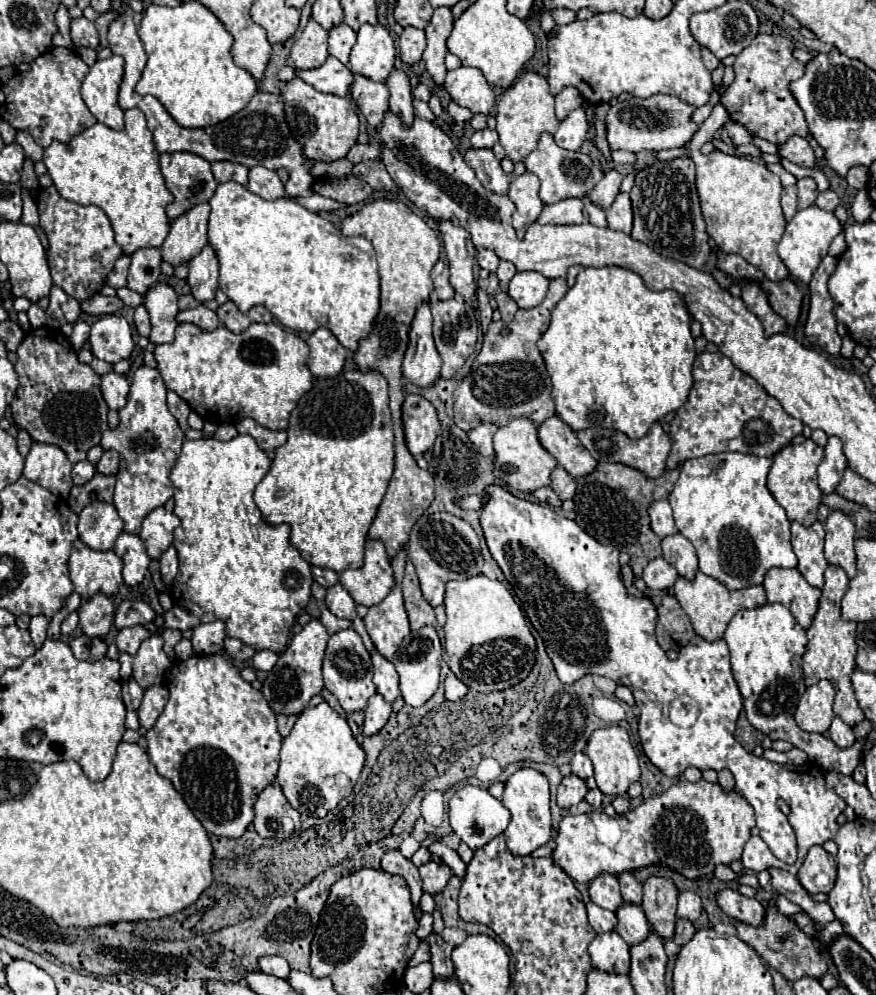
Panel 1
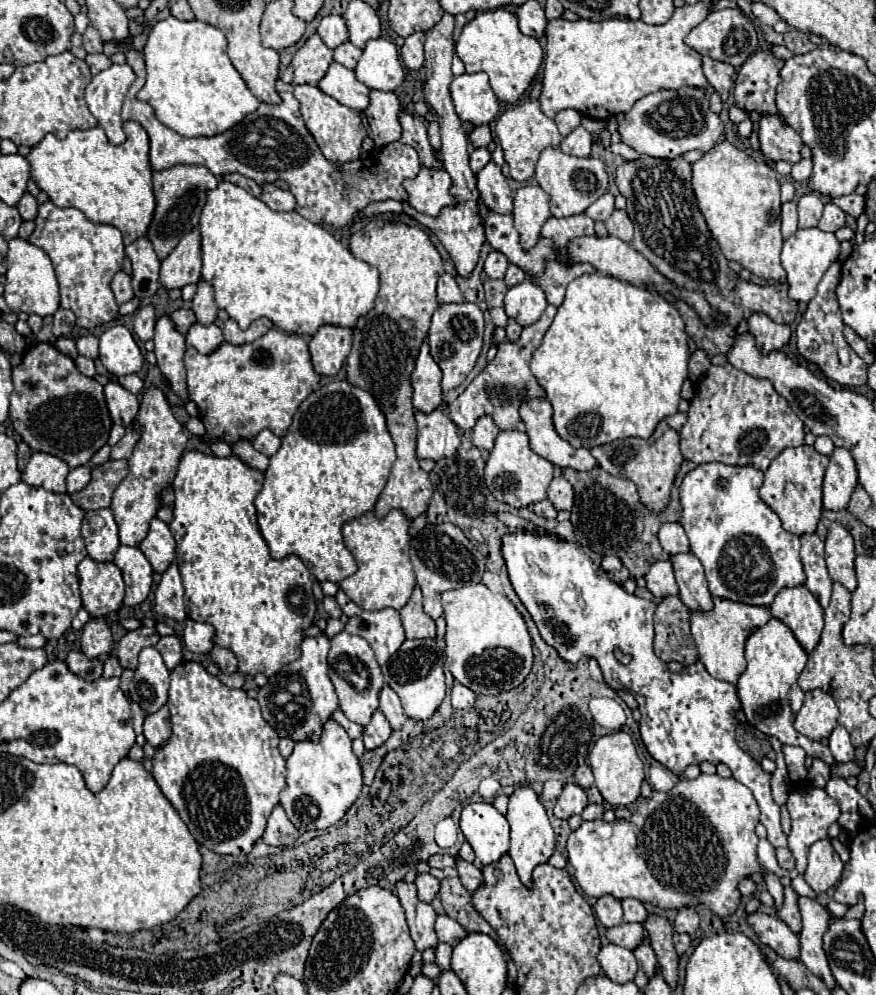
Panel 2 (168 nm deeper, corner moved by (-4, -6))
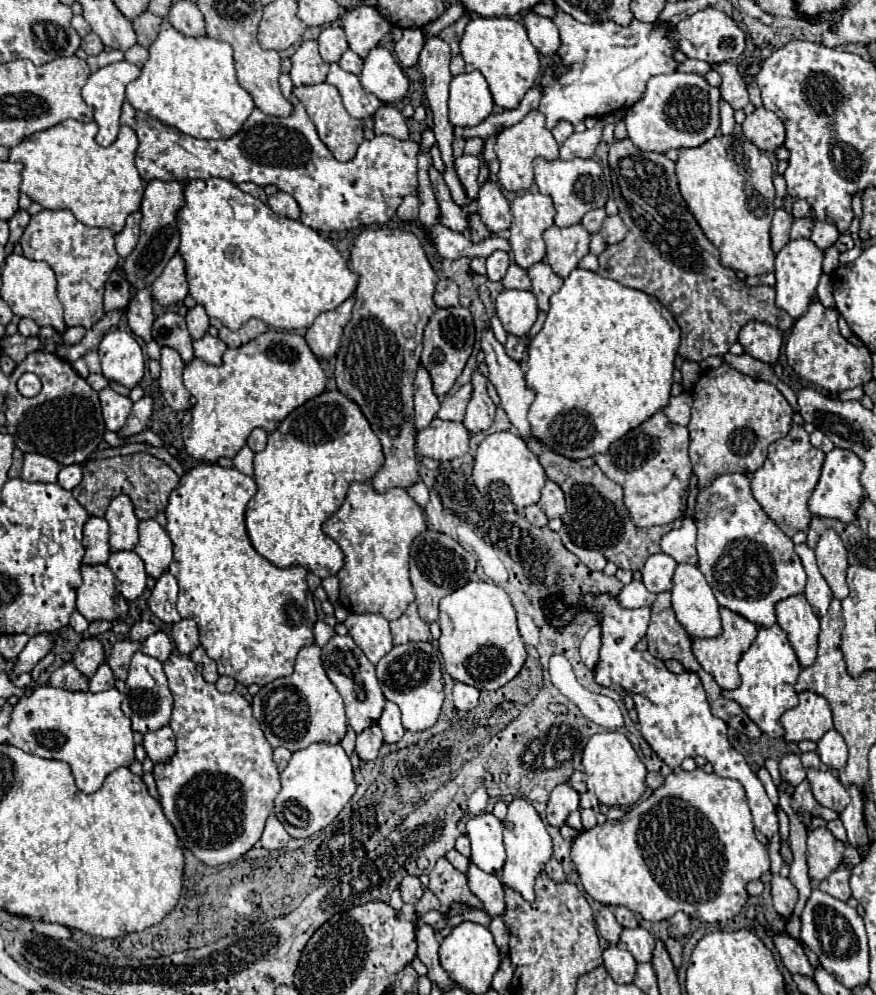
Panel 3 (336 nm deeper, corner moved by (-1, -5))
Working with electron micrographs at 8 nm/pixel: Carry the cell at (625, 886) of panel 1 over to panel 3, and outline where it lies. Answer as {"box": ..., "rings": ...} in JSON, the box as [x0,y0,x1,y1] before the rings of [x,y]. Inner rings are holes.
{"box":[614,908,638,928],"rings":[[[614,908],[614,916],[622,928],[636,928],[638,920],[628,908]]]}

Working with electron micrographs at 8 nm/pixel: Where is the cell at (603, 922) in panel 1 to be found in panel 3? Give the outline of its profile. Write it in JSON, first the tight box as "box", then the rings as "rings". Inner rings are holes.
{"box":[618,928,656,962],"rings":[[[634,928],[634,930],[622,930],[620,940],[618,940],[618,948],[628,950],[636,962],[650,962],[652,960],[652,950],[654,950],[656,938],[644,930],[644,928]]]}

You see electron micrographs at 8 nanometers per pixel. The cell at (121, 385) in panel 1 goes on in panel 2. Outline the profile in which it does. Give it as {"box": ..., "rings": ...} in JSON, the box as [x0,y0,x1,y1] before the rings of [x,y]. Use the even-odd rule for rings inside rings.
{"box":[105,381,139,427],"rings":[[[109,381],[105,385],[105,399],[107,399],[107,407],[109,407],[113,423],[119,423],[119,425],[127,427],[139,411],[137,395],[123,389],[119,383]]]}

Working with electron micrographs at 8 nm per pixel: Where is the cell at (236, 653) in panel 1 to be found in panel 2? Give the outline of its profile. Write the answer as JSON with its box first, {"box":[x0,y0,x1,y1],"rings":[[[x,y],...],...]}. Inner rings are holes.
{"box":[211,647,237,673],"rings":[[[213,647],[211,649],[211,659],[221,667],[223,673],[233,673],[237,671],[237,655],[225,647]]]}

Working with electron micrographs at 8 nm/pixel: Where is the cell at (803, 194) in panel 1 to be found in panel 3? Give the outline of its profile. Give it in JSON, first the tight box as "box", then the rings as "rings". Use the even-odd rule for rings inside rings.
{"box":[790,218,814,240],"rings":[[[804,218],[804,220],[794,220],[790,238],[792,238],[792,240],[808,238],[808,236],[810,236],[810,232],[812,232],[812,226],[814,226],[814,222],[812,222],[812,220],[808,220],[808,218]]]}

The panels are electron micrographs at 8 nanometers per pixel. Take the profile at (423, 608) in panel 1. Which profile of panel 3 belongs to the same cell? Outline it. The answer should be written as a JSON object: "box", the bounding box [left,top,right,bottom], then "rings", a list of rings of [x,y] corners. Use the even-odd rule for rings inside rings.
{"box":[390,604,432,644],"rings":[[[410,604],[408,610],[398,620],[392,620],[390,622],[390,630],[392,630],[394,644],[432,640],[428,624],[416,612],[416,604]]]}

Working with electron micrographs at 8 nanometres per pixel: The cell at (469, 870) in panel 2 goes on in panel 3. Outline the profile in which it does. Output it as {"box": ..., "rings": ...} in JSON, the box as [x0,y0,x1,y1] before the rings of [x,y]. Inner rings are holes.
{"box":[466,864,506,916],"rings":[[[470,864],[470,870],[466,876],[468,876],[470,890],[482,900],[484,910],[490,916],[502,916],[506,912],[506,902],[504,902],[504,886],[500,878],[494,874],[482,872],[474,864]]]}

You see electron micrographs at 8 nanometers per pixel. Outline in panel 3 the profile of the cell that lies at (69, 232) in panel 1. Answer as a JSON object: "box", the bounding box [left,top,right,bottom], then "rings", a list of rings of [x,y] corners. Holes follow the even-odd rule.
{"box":[20,210,118,328],"rings":[[[42,210],[34,214],[20,238],[22,254],[30,260],[46,262],[56,274],[56,292],[64,306],[66,326],[90,328],[104,316],[102,294],[110,272],[118,266],[114,232],[108,228],[90,228],[74,218],[70,210]]]}

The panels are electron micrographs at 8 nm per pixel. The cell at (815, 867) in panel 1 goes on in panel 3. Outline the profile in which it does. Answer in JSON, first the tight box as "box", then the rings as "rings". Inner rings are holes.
{"box":[808,826,846,884],"rings":[[[824,826],[808,834],[808,874],[814,884],[832,874],[844,858],[846,844]]]}

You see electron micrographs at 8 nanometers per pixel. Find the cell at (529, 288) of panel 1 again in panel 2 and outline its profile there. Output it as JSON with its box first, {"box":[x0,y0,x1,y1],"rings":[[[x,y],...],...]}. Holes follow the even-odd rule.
{"box":[505,279,547,327],"rings":[[[533,279],[517,283],[505,295],[507,315],[513,317],[523,327],[535,323],[543,315],[545,307],[547,307],[547,297]]]}

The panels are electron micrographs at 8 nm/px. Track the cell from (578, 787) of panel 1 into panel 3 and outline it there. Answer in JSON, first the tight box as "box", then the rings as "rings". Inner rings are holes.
{"box":[546,784,578,828],"rings":[[[558,784],[552,792],[550,792],[550,800],[548,800],[548,808],[546,808],[546,820],[550,826],[560,828],[568,814],[578,810],[578,792],[574,788],[570,788],[568,784]]]}

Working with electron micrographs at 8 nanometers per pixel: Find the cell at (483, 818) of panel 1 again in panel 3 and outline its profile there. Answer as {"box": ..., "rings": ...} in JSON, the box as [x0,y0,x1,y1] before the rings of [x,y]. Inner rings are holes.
{"box":[466,814,506,874],"rings":[[[480,814],[470,818],[466,828],[472,840],[472,864],[484,872],[498,874],[506,860],[502,844],[502,822],[494,814]]]}

